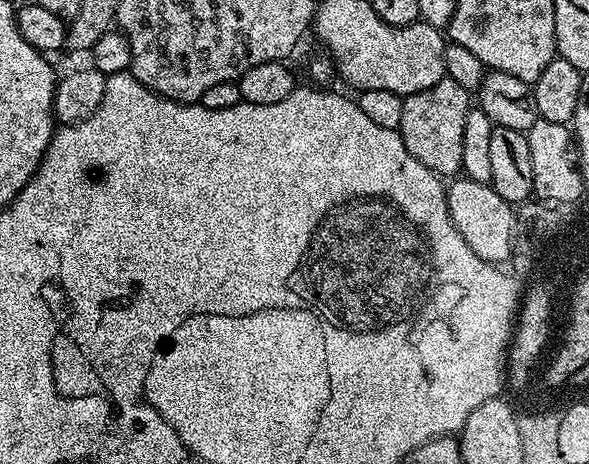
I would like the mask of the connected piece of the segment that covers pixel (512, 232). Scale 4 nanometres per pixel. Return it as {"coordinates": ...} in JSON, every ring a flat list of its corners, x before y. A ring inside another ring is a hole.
{"coordinates":[[467,178,453,179,446,191,450,218,466,246,470,246,470,250,488,264,503,265,513,255,514,241,518,236,518,218,509,216,508,208,504,207,506,198,495,192,491,184]]}

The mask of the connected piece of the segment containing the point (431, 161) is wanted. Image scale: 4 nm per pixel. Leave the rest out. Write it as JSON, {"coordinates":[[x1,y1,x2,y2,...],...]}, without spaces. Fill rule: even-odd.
{"coordinates":[[447,78,430,86,430,90,404,97,402,122,398,129,402,142,406,142,406,150,410,150,422,166,434,170,441,178,455,177,461,171,462,126,466,126,466,114,470,107,468,100,469,92,458,86,458,82]]}

